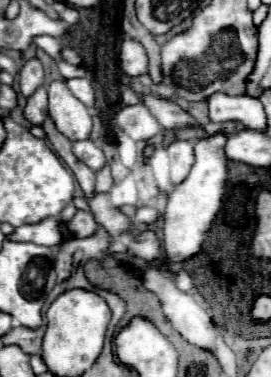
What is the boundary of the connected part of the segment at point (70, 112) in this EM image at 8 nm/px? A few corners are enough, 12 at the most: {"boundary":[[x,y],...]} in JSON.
{"boundary":[[55,80],[49,116],[71,142],[87,140],[89,110]]}

